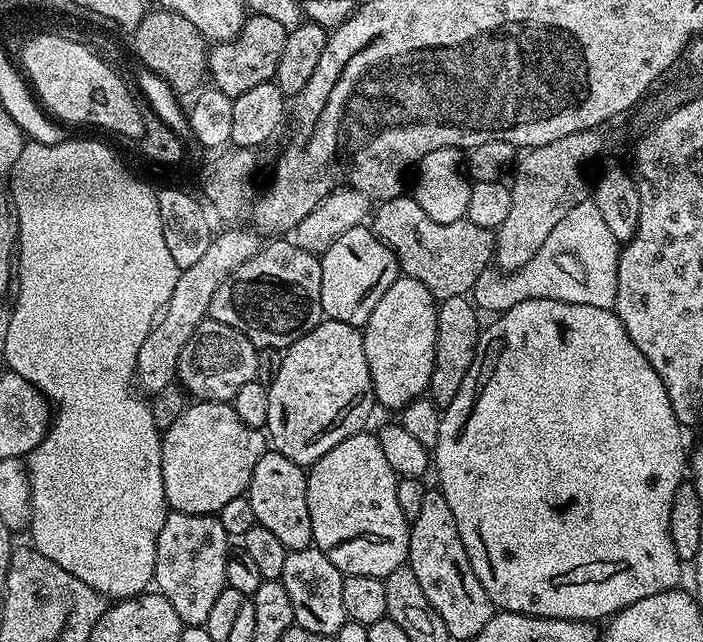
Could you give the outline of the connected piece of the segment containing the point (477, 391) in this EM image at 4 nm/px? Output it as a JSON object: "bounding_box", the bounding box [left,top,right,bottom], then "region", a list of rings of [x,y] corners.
{"bounding_box":[434,300,686,622],"region":[[[527,300],[510,306],[493,320],[496,321],[489,328],[487,325],[481,331],[480,351],[470,366],[470,374],[466,374],[458,394],[454,394],[454,402],[443,409],[434,449],[434,472],[436,468],[440,479],[438,490],[450,502],[470,566],[474,566],[474,574],[478,574],[478,582],[482,582],[493,605],[527,616],[600,622],[642,598],[650,598],[650,594],[673,591],[679,585],[676,583],[680,580],[682,561],[670,538],[670,506],[674,490],[678,490],[686,476],[686,452],[684,456],[682,425],[670,406],[662,378],[658,378],[642,350],[634,346],[623,322],[611,308],[561,300]]]}

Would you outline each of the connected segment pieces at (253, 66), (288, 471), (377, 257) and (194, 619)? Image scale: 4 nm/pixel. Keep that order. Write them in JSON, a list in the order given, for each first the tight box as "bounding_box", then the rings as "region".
[{"bounding_box":[208,15,286,98],"region":[[[249,15],[236,39],[217,43],[209,51],[208,70],[211,83],[220,88],[222,94],[233,98],[246,94],[246,90],[254,90],[254,86],[269,83],[276,75],[285,35],[286,29],[274,22],[274,18]]]},{"bounding_box":[246,450,312,552],"region":[[[274,450],[265,451],[264,456],[258,458],[258,466],[254,466],[254,474],[248,483],[246,495],[250,506],[254,506],[256,523],[266,526],[266,530],[273,532],[284,548],[293,552],[312,544],[310,506],[306,506],[307,485],[305,469]]]},{"bounding_box":[320,226,401,326],"region":[[[361,226],[346,230],[330,250],[320,256],[322,266],[322,310],[325,317],[338,322],[362,326],[374,314],[382,294],[390,290],[397,276],[401,275],[400,264],[388,244],[376,237],[371,227]]]},{"bounding_box":[154,511,230,626],"region":[[[169,511],[166,522],[162,526],[162,534],[158,534],[156,561],[154,562],[154,584],[160,595],[165,596],[174,606],[178,618],[185,626],[204,626],[210,618],[210,609],[218,594],[226,587],[226,562],[230,555],[230,537],[222,530],[222,522],[215,515],[186,514]]]}]

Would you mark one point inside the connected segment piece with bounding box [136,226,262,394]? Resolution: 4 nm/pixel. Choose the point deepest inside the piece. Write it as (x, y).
(188, 306)

